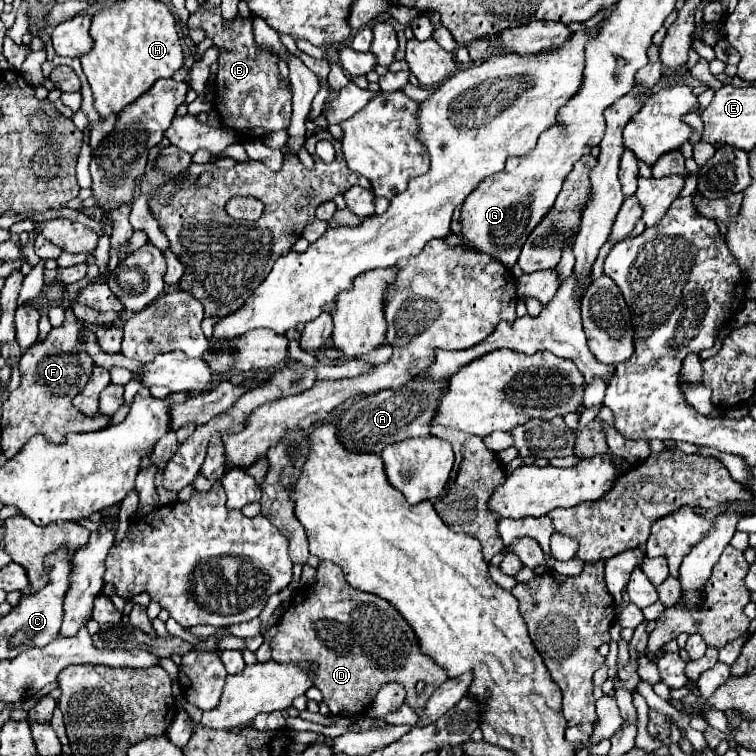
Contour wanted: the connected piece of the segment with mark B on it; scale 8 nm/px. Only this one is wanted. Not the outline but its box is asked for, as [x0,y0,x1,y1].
[189,7,291,139]

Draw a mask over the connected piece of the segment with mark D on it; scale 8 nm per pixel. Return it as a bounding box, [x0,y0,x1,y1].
[271,561,447,719]

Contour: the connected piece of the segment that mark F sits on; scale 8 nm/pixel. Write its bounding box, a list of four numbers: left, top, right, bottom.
[1,307,109,459]

